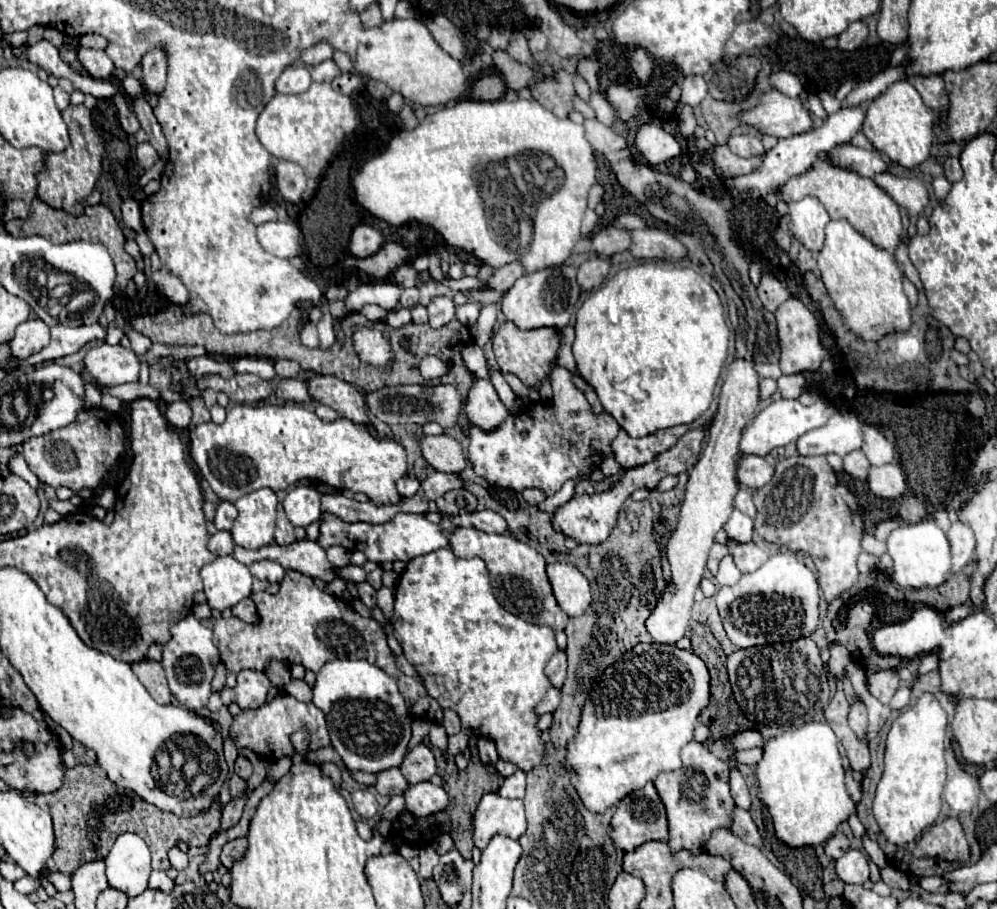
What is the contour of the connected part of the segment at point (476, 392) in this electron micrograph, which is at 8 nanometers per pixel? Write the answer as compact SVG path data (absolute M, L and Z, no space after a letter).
M472 375L472 387L468 391L464 411L470 423L480 429L494 429L508 415L508 409L498 399L492 383L488 379L480 379L478 375Z

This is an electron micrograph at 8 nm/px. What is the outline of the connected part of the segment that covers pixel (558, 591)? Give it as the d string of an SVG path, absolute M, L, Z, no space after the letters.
M568 563L548 565L546 571L548 571L548 579L552 583L558 605L570 617L584 615L592 603L588 579L574 565L568 565Z

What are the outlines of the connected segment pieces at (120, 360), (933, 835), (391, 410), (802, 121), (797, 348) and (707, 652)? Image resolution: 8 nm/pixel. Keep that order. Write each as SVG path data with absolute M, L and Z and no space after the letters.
M102 343L92 347L84 357L86 371L96 379L98 387L116 387L138 381L140 361L132 349Z
M948 818L922 833L914 849L916 857L942 857L948 861L968 861L970 849L958 819Z
M396 385L396 387L382 387L366 395L366 407L370 413L374 413L380 421L388 425L398 423L416 423L422 425L426 421L436 421L442 427L454 427L460 415L460 395L452 385L436 385L436 387L424 387L424 385Z
M768 91L762 99L762 105L754 111L742 113L740 119L778 139L804 133L812 127L810 115L802 105L802 97L792 99L782 95L780 91Z
M790 297L780 309L774 313L776 315L776 325L778 325L778 343L780 343L780 369L784 375L796 375L804 371L818 371L822 359L828 357L828 351L824 349L822 337L820 337L820 327L804 303L796 297Z
M694 625L692 633L692 649L694 653L708 665L710 671L710 681L728 681L728 673L726 673L726 655L720 649L718 641L714 639L712 631L706 625Z

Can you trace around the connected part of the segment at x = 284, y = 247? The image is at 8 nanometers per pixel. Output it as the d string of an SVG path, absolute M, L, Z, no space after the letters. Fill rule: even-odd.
M262 223L256 227L256 237L268 253L282 259L292 259L302 251L302 237L296 223Z

